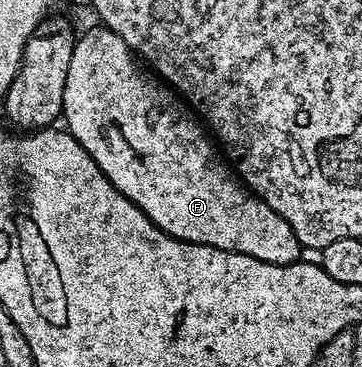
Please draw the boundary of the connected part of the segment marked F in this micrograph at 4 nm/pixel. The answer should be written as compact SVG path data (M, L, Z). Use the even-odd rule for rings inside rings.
M105 26L97 27L88 29L83 36L81 33L74 41L68 82L64 82L62 116L66 120L65 127L74 135L76 142L92 154L96 166L100 166L112 186L140 206L155 226L178 240L248 254L269 264L295 263L304 249L298 243L292 226L288 226L272 206L239 183L235 173L224 163L207 129L165 83L159 82L149 71L142 72L143 65L130 51L124 38Z

